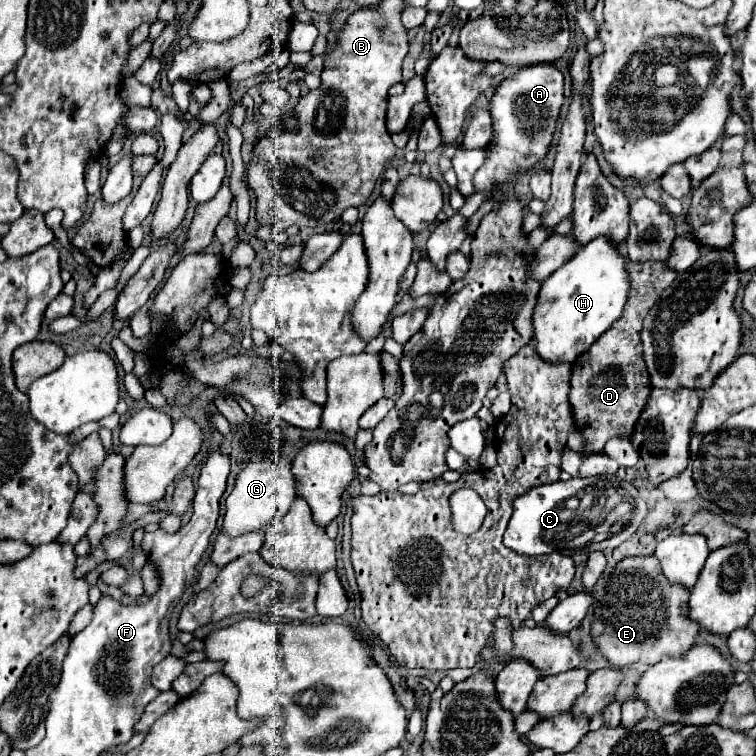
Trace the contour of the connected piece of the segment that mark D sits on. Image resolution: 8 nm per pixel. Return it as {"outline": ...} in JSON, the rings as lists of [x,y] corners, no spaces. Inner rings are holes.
{"outline":[[[628,258],[626,268],[630,274],[630,292],[620,320],[616,320],[616,324],[612,324],[612,328],[608,328],[608,332],[604,332],[604,336],[600,336],[600,340],[596,340],[596,344],[592,344],[592,348],[572,364],[572,390],[568,398],[572,404],[576,428],[584,440],[584,454],[600,454],[606,440],[612,436],[630,438],[652,390],[642,358],[642,320],[646,318],[652,304],[656,304],[664,288],[672,284],[676,272],[664,268],[660,262],[632,262]]]}

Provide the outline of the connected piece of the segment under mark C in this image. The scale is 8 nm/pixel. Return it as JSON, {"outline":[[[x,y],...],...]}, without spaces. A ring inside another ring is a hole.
{"outline":[[[616,476],[570,478],[536,486],[514,500],[514,514],[504,534],[504,544],[518,554],[576,554],[576,550],[592,544],[594,528],[610,514],[610,510],[628,500],[628,492]]]}

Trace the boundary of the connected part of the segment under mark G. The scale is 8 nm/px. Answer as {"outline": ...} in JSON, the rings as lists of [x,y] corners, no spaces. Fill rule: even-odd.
{"outline":[[[270,460],[248,464],[236,478],[234,490],[226,500],[226,516],[222,532],[226,536],[240,536],[244,532],[254,532],[266,528],[272,520],[282,520],[296,498],[296,482],[292,478],[290,462],[280,460],[278,464]]]}

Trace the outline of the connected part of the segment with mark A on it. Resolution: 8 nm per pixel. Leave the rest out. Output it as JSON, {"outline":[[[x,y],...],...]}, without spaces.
{"outline":[[[536,64],[520,68],[512,78],[506,78],[496,88],[492,100],[490,100],[490,116],[492,116],[492,144],[488,144],[486,160],[480,166],[480,170],[474,176],[474,192],[490,192],[494,198],[494,208],[500,210],[500,206],[510,198],[510,194],[504,194],[506,184],[514,184],[524,172],[532,170],[538,162],[542,162],[548,154],[548,146],[552,142],[552,136],[556,132],[556,120],[560,114],[564,102],[564,76],[558,68],[552,64]]]}

